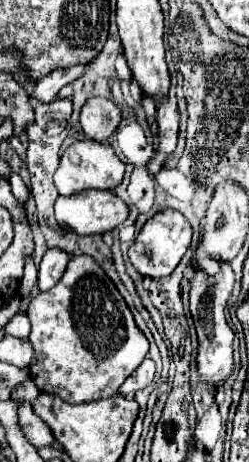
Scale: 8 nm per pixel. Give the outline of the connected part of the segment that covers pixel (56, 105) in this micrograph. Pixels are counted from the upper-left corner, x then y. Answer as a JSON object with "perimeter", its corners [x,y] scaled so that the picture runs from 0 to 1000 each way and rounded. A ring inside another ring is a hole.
{"perimeter":[[[229,212],[189,225],[153,221],[141,229],[141,268],[165,273],[205,294],[245,290],[269,273],[277,255],[285,255],[285,216],[277,212]]]}

